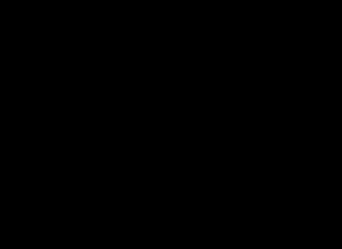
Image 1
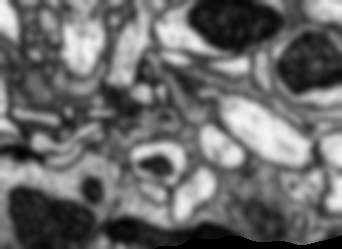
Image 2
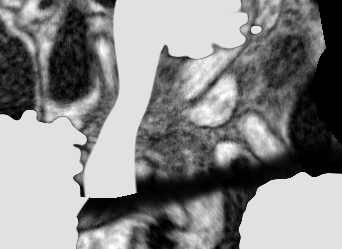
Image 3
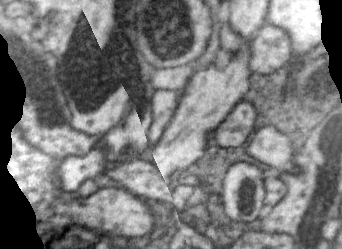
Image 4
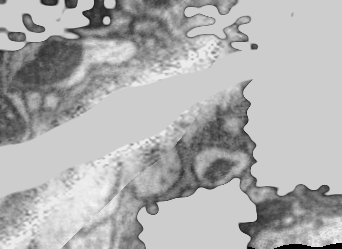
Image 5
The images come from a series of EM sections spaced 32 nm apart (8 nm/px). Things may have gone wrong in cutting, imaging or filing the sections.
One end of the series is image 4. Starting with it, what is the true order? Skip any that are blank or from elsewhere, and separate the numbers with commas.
4, 2, 3, 5

